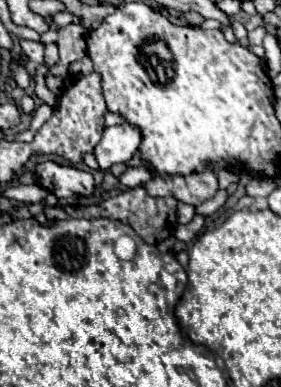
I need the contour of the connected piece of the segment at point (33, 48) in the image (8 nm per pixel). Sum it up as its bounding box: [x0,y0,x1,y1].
[20,40,44,78]

